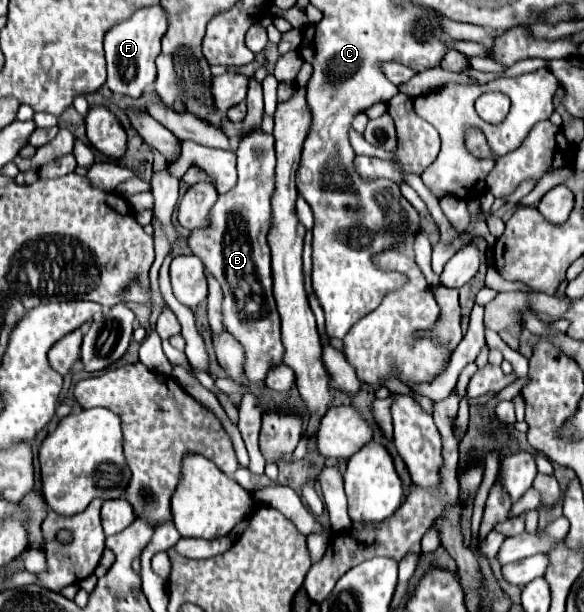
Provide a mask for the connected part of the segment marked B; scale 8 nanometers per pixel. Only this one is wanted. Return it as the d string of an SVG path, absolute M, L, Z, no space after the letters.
M252 131L248 139L240 139L236 155L238 155L238 181L234 189L220 195L216 205L212 207L212 227L208 227L208 231L190 233L190 247L192 247L192 253L196 253L202 259L204 267L222 285L224 325L228 333L232 333L246 351L248 383L264 385L268 371L284 363L282 361L284 345L280 339L280 317L278 317L274 295L272 295L272 269L270 269L270 245L268 245L268 233L272 227L272 193L274 193L274 167L276 167L274 137L262 131Z

